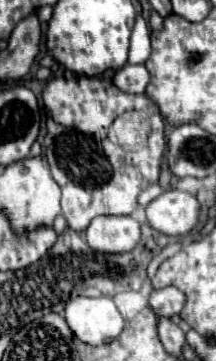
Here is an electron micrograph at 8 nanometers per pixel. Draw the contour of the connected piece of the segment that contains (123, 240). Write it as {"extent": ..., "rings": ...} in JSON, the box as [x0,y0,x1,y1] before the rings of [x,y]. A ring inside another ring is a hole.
{"extent":[86,216,140,252],"rings":[[[96,216],[86,228],[86,242],[96,252],[128,252],[140,242],[140,224],[132,216]]]}

